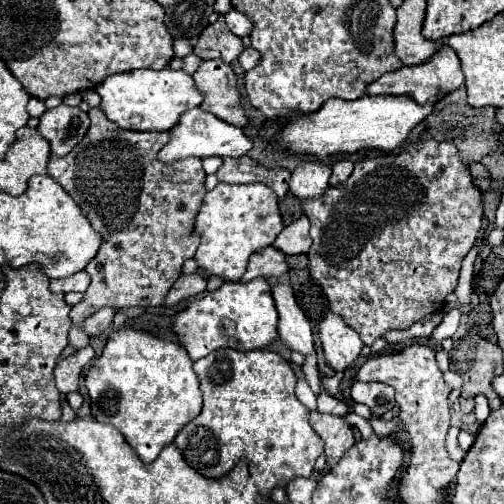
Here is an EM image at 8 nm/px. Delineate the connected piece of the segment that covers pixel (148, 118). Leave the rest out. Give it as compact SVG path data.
M170 67L162 71L128 71L104 79L96 91L102 95L100 109L106 117L120 125L122 129L132 131L168 131L180 119L180 113L186 113L192 107L202 103L202 93L198 91L192 75L186 71L174 71Z

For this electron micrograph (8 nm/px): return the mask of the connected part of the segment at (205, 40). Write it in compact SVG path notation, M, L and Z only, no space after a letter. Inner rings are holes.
M218 15L216 23L210 23L198 37L194 53L202 59L222 59L226 63L234 61L244 51L242 39L234 35L224 21L224 15Z

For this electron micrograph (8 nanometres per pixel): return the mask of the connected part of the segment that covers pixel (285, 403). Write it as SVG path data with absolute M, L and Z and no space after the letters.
M218 349L208 357L194 363L194 371L200 377L200 389L204 393L204 405L198 417L194 417L176 435L176 447L182 451L186 461L206 477L222 477L242 457L250 463L250 475L262 495L268 495L272 487L286 487L292 477L310 477L316 457L324 451L324 441L310 427L308 409L296 399L294 385L296 375L290 363L272 351L238 351Z

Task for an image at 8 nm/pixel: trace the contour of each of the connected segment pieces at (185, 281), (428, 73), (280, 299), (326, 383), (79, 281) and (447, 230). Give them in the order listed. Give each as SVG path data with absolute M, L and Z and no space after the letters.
M200 271L182 275L182 277L174 283L174 287L170 289L170 293L166 295L164 305L172 307L172 305L180 303L182 299L190 299L190 297L194 297L194 295L204 293L204 291L206 291L206 283L208 283L208 277L204 277L204 273L200 273Z
M444 45L436 57L432 57L430 61L422 63L422 65L414 65L414 67L402 67L396 69L392 73L384 73L384 77L372 81L372 85L368 85L366 95L408 95L412 97L416 103L424 105L430 97L434 97L438 91L442 93L452 93L454 89L458 89L464 83L464 73L462 73L462 65L460 65L460 57L456 55L456 51L452 51L448 45Z
M280 281L280 283L272 285L272 297L276 301L276 309L278 309L278 315L280 315L280 323L278 323L280 339L290 349L300 351L302 355L312 353L314 343L312 343L310 321L306 319L306 315L298 307L290 283Z
M319 370L319 378L321 379L321 383L323 384L325 392L340 401L349 403L349 400L345 400L340 392L340 383L343 377L344 373L342 371L336 372L335 375L331 378L327 378L324 377Z
M80 271L72 277L64 277L64 279L50 279L50 289L54 293L68 293L68 291L86 291L90 285L90 277L86 271Z
M416 141L416 143L410 143L408 149L402 153L388 153L388 155L374 157L374 159L362 159L362 161L354 163L354 171L348 177L348 181L344 181L340 185L330 185L324 191L324 195L318 199L304 199L300 203L300 209L310 219L310 225L312 225L310 227L312 249L308 251L308 259L310 259L308 271L310 271L312 279L316 279L320 283L320 287L324 289L328 303L330 303L330 311L340 315L346 321L346 325L350 325L360 335L364 345L372 345L386 331L410 329L416 321L424 319L426 315L442 311L446 295L456 289L462 259L474 247L478 231L482 229L482 215L484 215L482 193L474 185L468 167L460 161L458 149L456 149L456 145L452 145L452 141L442 141L442 143L440 141Z

